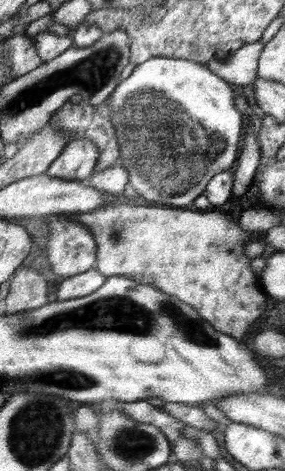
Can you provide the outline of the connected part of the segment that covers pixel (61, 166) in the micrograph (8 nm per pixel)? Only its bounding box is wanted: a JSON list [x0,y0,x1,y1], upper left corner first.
[45,139,99,181]

